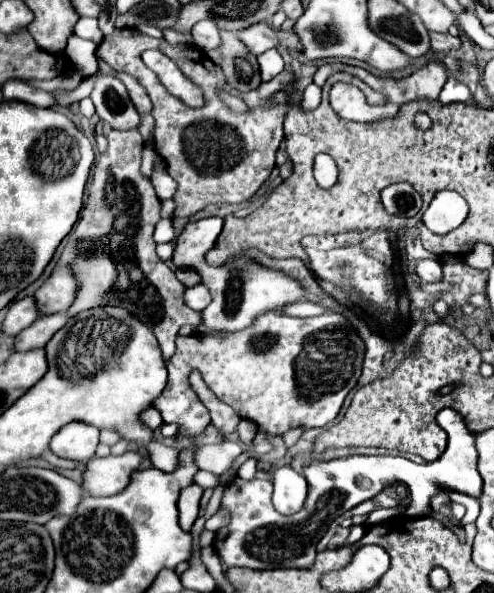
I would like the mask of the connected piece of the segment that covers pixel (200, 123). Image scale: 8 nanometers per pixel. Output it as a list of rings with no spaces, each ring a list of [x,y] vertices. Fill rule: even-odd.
[[[115,29],[111,35],[103,37],[101,45],[97,47],[97,57],[109,63],[113,69],[133,75],[153,101],[153,147],[167,163],[169,175],[177,181],[177,193],[173,197],[177,201],[175,217],[189,217],[211,203],[249,201],[261,183],[271,175],[275,167],[275,151],[283,139],[285,107],[273,105],[269,99],[273,93],[287,89],[293,83],[293,75],[289,71],[279,73],[249,93],[239,93],[241,99],[251,101],[247,105],[249,113],[233,113],[217,97],[219,89],[231,91],[231,87],[227,85],[221,67],[211,63],[211,59],[201,49],[193,49],[189,45],[171,45],[165,39],[147,37],[135,29]],[[145,49],[159,49],[169,59],[173,59],[183,75],[203,91],[205,105],[191,109],[179,99],[171,101],[169,91],[141,61],[141,53]]]

